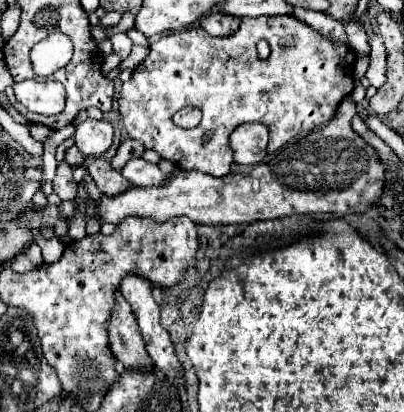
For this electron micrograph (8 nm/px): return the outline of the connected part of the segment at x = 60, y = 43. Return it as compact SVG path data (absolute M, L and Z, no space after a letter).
M54 32L38 42L31 50L33 70L38 77L48 77L56 69L64 67L73 55L71 40L62 33Z

